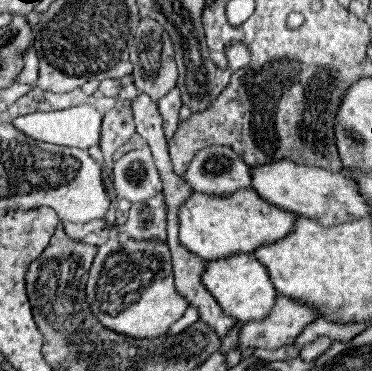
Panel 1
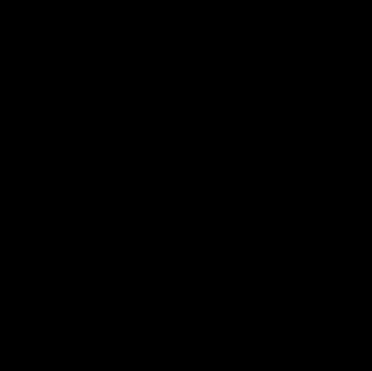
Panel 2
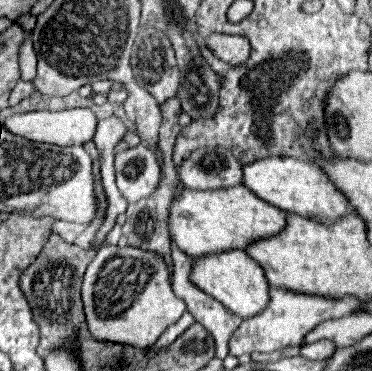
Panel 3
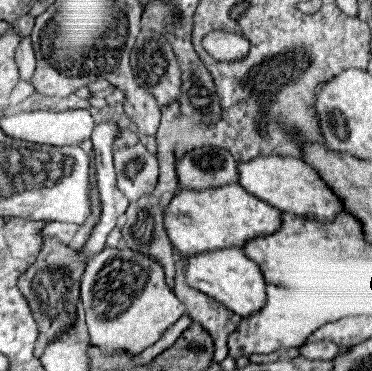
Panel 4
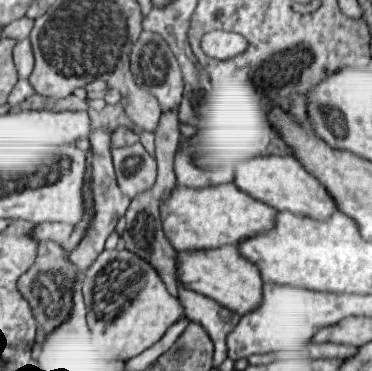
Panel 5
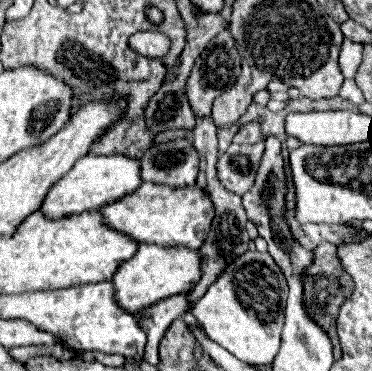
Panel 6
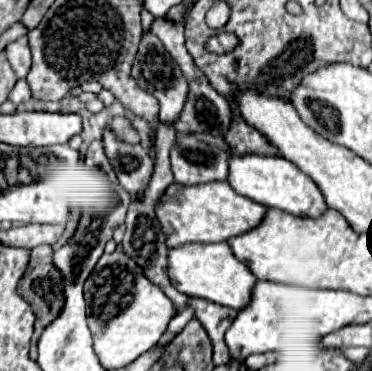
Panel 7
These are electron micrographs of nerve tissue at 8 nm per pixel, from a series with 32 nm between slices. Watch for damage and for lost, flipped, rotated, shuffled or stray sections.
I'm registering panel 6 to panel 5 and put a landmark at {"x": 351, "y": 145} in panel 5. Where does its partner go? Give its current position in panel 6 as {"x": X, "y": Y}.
{"x": 20, "y": 145}

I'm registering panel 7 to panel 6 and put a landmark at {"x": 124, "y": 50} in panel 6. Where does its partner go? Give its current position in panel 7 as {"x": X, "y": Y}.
{"x": 247, "y": 50}

